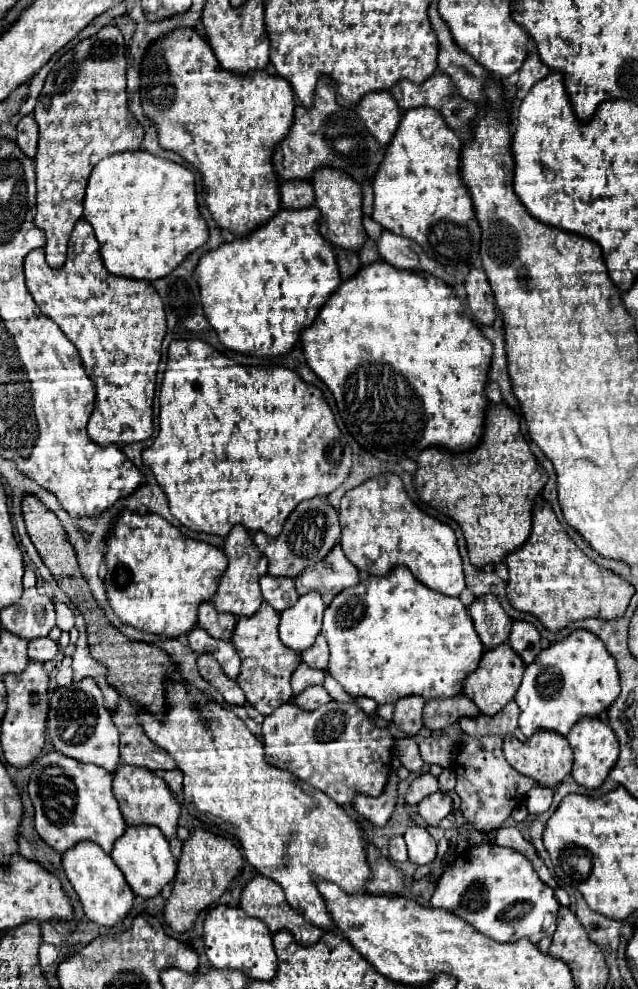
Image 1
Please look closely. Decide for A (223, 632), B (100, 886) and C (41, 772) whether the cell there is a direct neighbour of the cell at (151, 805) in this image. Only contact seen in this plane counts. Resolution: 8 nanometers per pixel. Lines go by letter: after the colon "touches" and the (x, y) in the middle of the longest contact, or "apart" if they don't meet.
A: apart
B: apart
C: touches (117, 801)

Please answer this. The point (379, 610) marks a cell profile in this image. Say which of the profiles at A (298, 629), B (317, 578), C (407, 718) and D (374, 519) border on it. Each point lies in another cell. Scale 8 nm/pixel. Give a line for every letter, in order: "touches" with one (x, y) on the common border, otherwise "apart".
A: touches (322, 618)
B: touches (341, 591)
C: touches (411, 694)
D: touches (416, 579)

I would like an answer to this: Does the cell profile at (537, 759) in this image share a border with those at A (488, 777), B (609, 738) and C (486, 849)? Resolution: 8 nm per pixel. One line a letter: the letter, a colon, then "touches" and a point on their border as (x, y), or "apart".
A: touches (513, 767)
B: touches (572, 754)
C: apart

